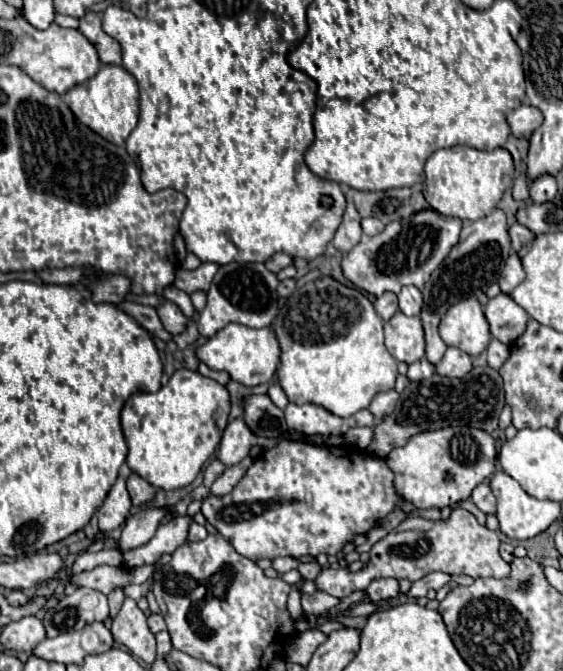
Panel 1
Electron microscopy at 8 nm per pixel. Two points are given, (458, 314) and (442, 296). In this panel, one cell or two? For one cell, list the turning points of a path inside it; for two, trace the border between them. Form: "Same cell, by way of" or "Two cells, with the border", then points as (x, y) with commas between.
Two cells, with the border (448, 346), (441, 339), (438, 330), (443, 315), (449, 310), (451, 305), (469, 299), (469, 297), (477, 296)

